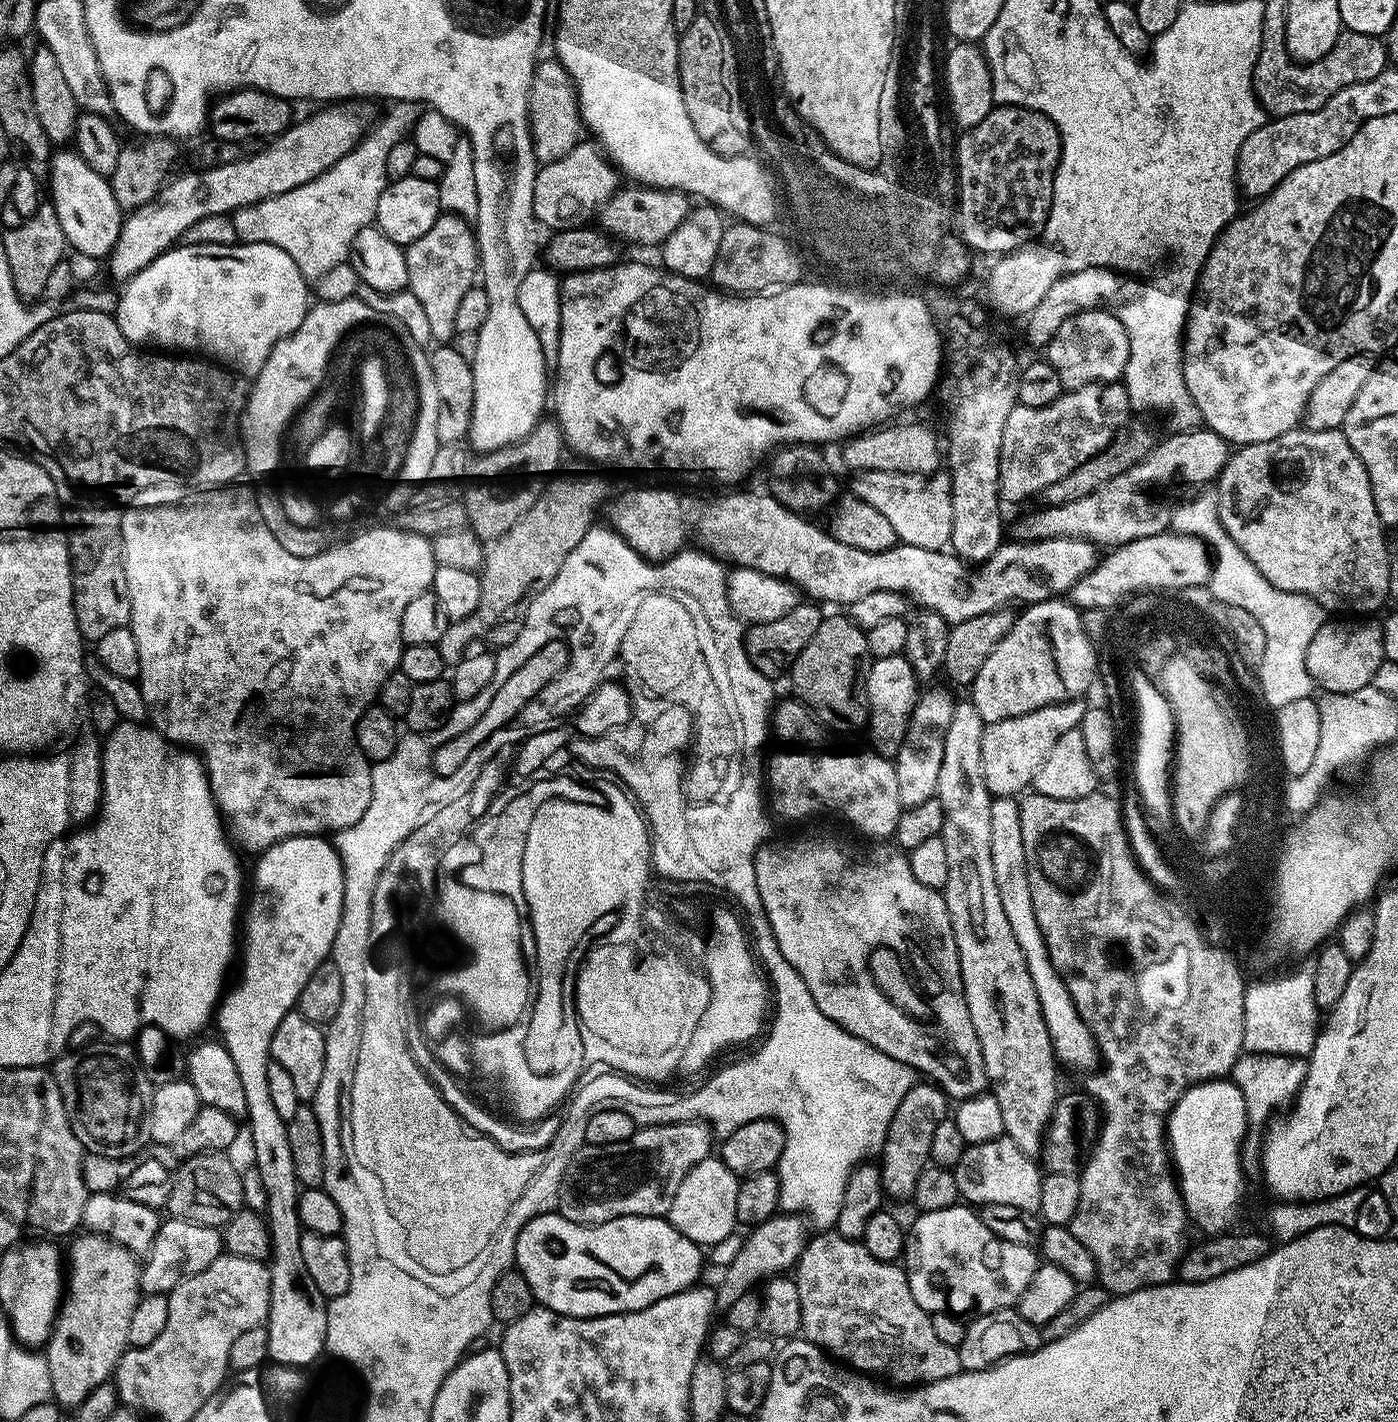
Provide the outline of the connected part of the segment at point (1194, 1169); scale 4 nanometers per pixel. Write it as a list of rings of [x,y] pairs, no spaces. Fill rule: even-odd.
[[[1228,1078],[1207,1080],[1205,1084],[1195,1084],[1194,1087],[1182,1094],[1182,1098],[1178,1098],[1178,1102],[1172,1107],[1171,1114],[1168,1115],[1166,1121],[1166,1139],[1168,1141],[1170,1163],[1174,1169],[1176,1183],[1180,1186],[1180,1196],[1184,1199],[1184,1209],[1188,1212],[1189,1221],[1195,1227],[1197,1224],[1204,1231],[1203,1235],[1205,1237],[1213,1238],[1231,1233],[1235,1229],[1232,1227],[1235,1226],[1236,1219],[1240,1216],[1240,1203],[1244,1200],[1244,1168],[1240,1165],[1240,1147],[1244,1144],[1244,1135],[1248,1132],[1248,1123],[1250,1123],[1250,1117],[1246,1110],[1246,1098],[1242,1098],[1242,1090],[1238,1090],[1238,1086]]]

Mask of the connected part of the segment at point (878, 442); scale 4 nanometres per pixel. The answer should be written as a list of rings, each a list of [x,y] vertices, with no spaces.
[[[892,422],[889,423],[887,426],[880,426],[877,427],[875,430],[869,430],[863,434],[857,434],[851,439],[847,441],[843,445],[844,448],[844,464],[848,468],[852,468],[851,471],[853,473],[857,472],[869,472],[870,470],[886,470],[887,472],[909,472],[910,474],[914,474],[915,476],[930,476],[933,475],[941,467],[942,464],[942,444],[936,441],[936,436],[934,433],[931,432],[930,429],[927,428],[924,424],[896,424],[900,422]]]

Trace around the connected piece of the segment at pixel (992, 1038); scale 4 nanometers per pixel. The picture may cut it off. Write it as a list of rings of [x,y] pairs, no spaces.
[[[971,699],[956,700],[954,714],[950,718],[950,730],[946,730],[946,746],[942,750],[942,771],[938,773],[935,799],[942,802],[944,825],[940,836],[946,846],[948,873],[942,889],[946,910],[954,930],[954,942],[960,955],[962,986],[966,994],[966,1006],[970,1010],[970,1022],[978,1034],[978,1046],[982,1046],[982,1062],[988,1075],[990,1094],[998,1098],[1002,1113],[1004,1135],[1010,1137],[1022,1150],[1022,1154],[1039,1157],[1044,1132],[1052,1117],[1058,1099],[1056,1092],[1056,1068],[1058,1061],[1052,1048],[1052,1039],[1046,1030],[1042,1006],[1038,1002],[1038,990],[1034,990],[1034,978],[1026,966],[1022,946],[1010,930],[1010,922],[1002,911],[998,899],[998,885],[994,882],[994,862],[990,858],[990,806],[994,799],[982,774],[982,734],[985,730],[982,714]]]

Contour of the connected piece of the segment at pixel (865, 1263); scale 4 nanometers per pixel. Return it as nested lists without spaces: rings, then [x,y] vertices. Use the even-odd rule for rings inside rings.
[[[824,1230],[824,1231],[821,1231],[821,1232],[820,1232],[820,1233],[819,1233],[819,1234],[816,1234],[816,1235],[813,1235],[813,1236],[812,1236],[812,1237],[811,1237],[811,1239],[809,1239],[809,1242],[808,1242],[808,1245],[806,1245],[806,1247],[805,1247],[805,1248],[804,1248],[804,1252],[803,1252],[803,1253],[802,1253],[802,1254],[801,1254],[801,1255],[800,1255],[800,1258],[799,1258],[799,1260],[797,1260],[797,1261],[796,1261],[796,1263],[795,1263],[795,1265],[794,1265],[794,1279],[795,1279],[795,1282],[796,1282],[796,1285],[797,1285],[797,1286],[798,1286],[798,1298],[802,1298],[802,1322],[801,1322],[801,1323],[800,1323],[800,1327],[801,1327],[801,1329],[802,1329],[802,1336],[803,1336],[803,1339],[805,1339],[805,1340],[809,1340],[809,1342],[810,1342],[810,1343],[811,1343],[811,1344],[815,1344],[815,1345],[816,1345],[816,1347],[817,1347],[817,1348],[819,1348],[819,1349],[821,1349],[821,1350],[823,1350],[823,1351],[824,1351],[824,1352],[825,1352],[825,1353],[827,1353],[827,1355],[828,1355],[828,1356],[829,1356],[829,1357],[832,1357],[832,1358],[835,1358],[835,1359],[836,1359],[836,1360],[837,1360],[837,1361],[840,1361],[840,1362],[843,1362],[843,1363],[844,1363],[844,1364],[845,1364],[845,1365],[848,1365],[848,1366],[851,1366],[851,1367],[852,1367],[852,1368],[853,1368],[853,1369],[855,1369],[855,1371],[857,1371],[857,1372],[859,1372],[859,1373],[861,1373],[861,1374],[873,1374],[873,1373],[872,1373],[872,1372],[881,1372],[881,1374],[882,1374],[882,1375],[884,1375],[884,1376],[885,1376],[885,1378],[884,1378],[884,1377],[883,1377],[883,1379],[884,1379],[884,1380],[885,1380],[885,1381],[888,1381],[888,1382],[891,1382],[891,1383],[892,1383],[892,1384],[893,1384],[893,1385],[896,1385],[896,1386],[919,1386],[919,1385],[921,1385],[921,1384],[923,1384],[923,1383],[925,1383],[925,1382],[926,1382],[926,1381],[929,1381],[929,1380],[930,1380],[930,1379],[931,1379],[931,1377],[930,1377],[930,1376],[929,1376],[929,1375],[928,1375],[928,1374],[927,1374],[927,1373],[926,1373],[926,1372],[925,1372],[925,1363],[924,1363],[924,1361],[925,1361],[925,1357],[926,1357],[926,1356],[928,1356],[928,1353],[929,1353],[929,1352],[930,1352],[930,1351],[931,1351],[931,1349],[933,1349],[933,1350],[935,1350],[935,1351],[936,1351],[936,1352],[940,1352],[940,1351],[941,1351],[941,1350],[942,1350],[942,1349],[941,1349],[941,1348],[940,1348],[940,1344],[937,1344],[937,1343],[931,1343],[931,1344],[930,1344],[930,1347],[929,1347],[929,1345],[928,1345],[928,1344],[927,1344],[927,1343],[924,1343],[924,1344],[920,1344],[920,1343],[922,1343],[922,1342],[923,1342],[923,1340],[924,1340],[924,1342],[925,1342],[925,1341],[927,1341],[927,1340],[928,1340],[928,1339],[929,1339],[929,1337],[931,1337],[931,1336],[932,1336],[932,1318],[931,1318],[931,1315],[930,1315],[930,1313],[928,1313],[928,1312],[927,1312],[927,1311],[926,1311],[926,1310],[922,1310],[922,1306],[918,1306],[918,1302],[914,1302],[914,1294],[910,1294],[910,1282],[909,1282],[909,1281],[908,1281],[908,1276],[907,1276],[907,1274],[906,1274],[906,1273],[905,1273],[905,1272],[904,1272],[904,1269],[903,1269],[903,1267],[901,1267],[901,1265],[900,1265],[900,1264],[899,1264],[899,1263],[896,1263],[896,1262],[893,1262],[893,1263],[891,1263],[891,1264],[887,1264],[887,1263],[886,1263],[886,1262],[882,1262],[882,1261],[881,1261],[881,1260],[879,1260],[879,1259],[878,1259],[878,1258],[874,1258],[874,1254],[870,1254],[870,1250],[866,1250],[866,1249],[865,1249],[865,1248],[864,1248],[864,1246],[863,1246],[863,1243],[861,1243],[861,1241],[860,1241],[860,1240],[848,1240],[848,1239],[846,1239],[846,1238],[845,1238],[845,1236],[842,1236],[842,1235],[840,1235],[840,1233],[839,1233],[839,1232],[837,1232],[837,1231],[835,1231],[835,1230]],[[904,1336],[908,1336],[908,1340],[909,1340],[909,1342],[910,1342],[910,1343],[912,1343],[912,1344],[920,1344],[920,1345],[918,1345],[918,1346],[917,1346],[917,1348],[916,1348],[916,1352],[915,1352],[915,1356],[914,1356],[914,1360],[915,1360],[915,1364],[914,1364],[914,1368],[892,1368],[892,1351],[894,1351],[894,1350],[895,1350],[895,1348],[896,1348],[896,1347],[898,1347],[898,1346],[899,1346],[899,1344],[900,1344],[900,1343],[902,1343],[902,1342],[903,1342],[903,1340],[904,1340]]]

